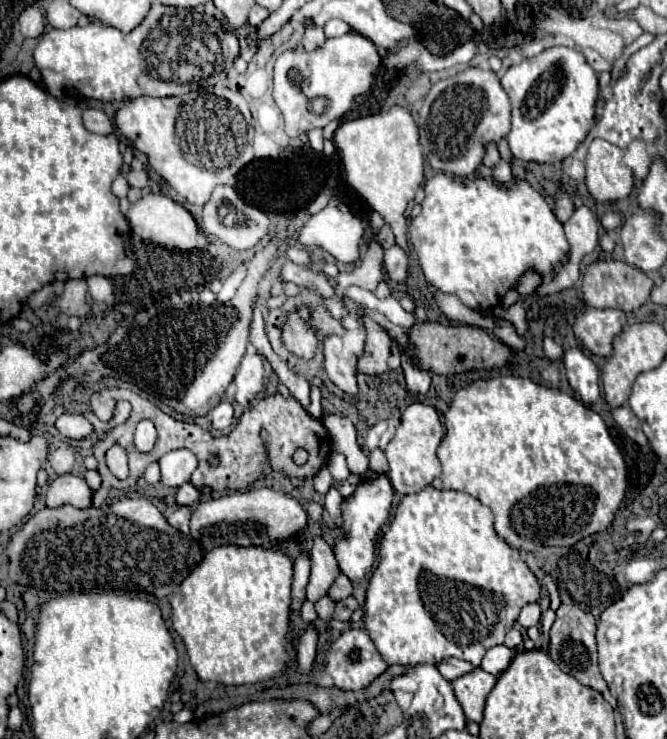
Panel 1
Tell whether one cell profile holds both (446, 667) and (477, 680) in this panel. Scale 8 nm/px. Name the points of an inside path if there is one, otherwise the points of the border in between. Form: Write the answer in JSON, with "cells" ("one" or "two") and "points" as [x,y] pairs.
{"cells":"two","points":[[450,682],[454,681],[454,679],[458,679],[458,677],[461,677],[466,673],[469,673],[470,671],[473,671],[475,668]]}

